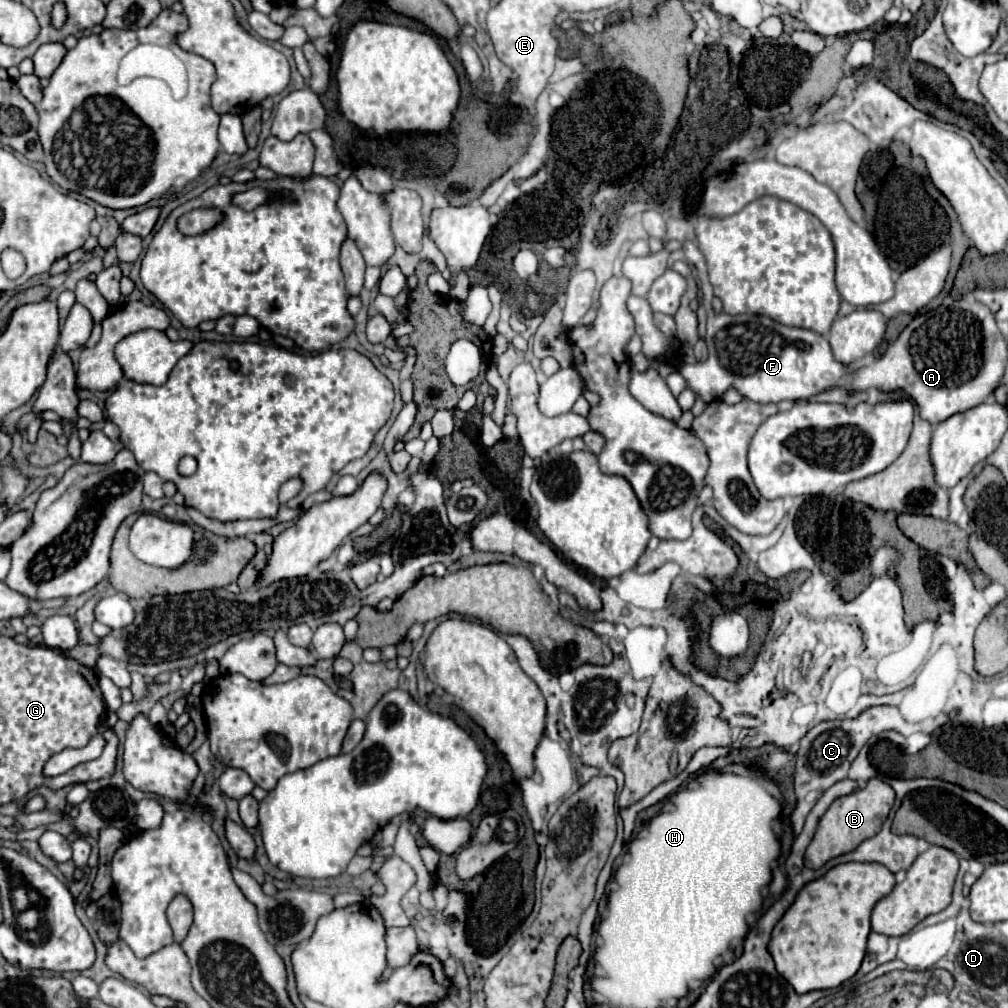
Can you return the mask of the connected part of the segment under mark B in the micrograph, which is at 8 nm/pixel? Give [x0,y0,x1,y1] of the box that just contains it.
[804,778,896,868]

